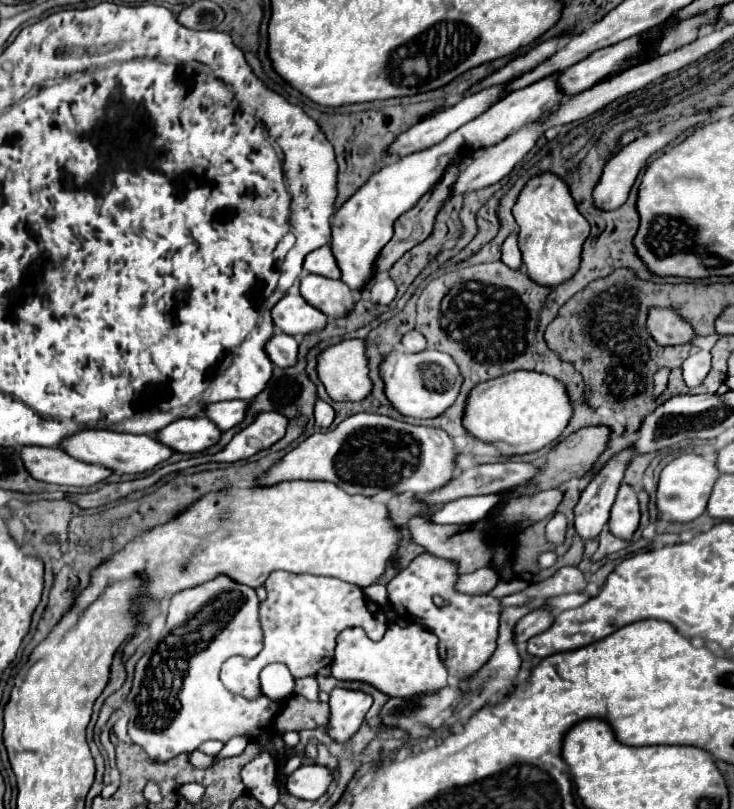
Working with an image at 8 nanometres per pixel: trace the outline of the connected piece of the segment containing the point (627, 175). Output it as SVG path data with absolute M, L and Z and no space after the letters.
M699 110L699 114L691 114L691 116L687 116L687 118L679 118L677 122L667 122L667 124L663 124L661 128L655 128L655 130L651 130L651 132L639 136L639 140L627 144L613 160L609 160L609 162L605 164L605 168L603 168L603 172L601 172L601 178L599 178L599 182L595 184L595 188L593 188L593 206L595 206L597 210L607 210L607 212L609 212L609 210L617 210L617 208L627 200L629 190L631 190L631 186L633 186L633 182L635 182L639 170L643 168L645 160L647 160L653 152L657 152L657 150L661 150L665 144L669 144L679 132L683 132L683 130L687 130L687 128L699 124L699 122L705 120L705 118L709 118L709 112L701 112L701 110Z

